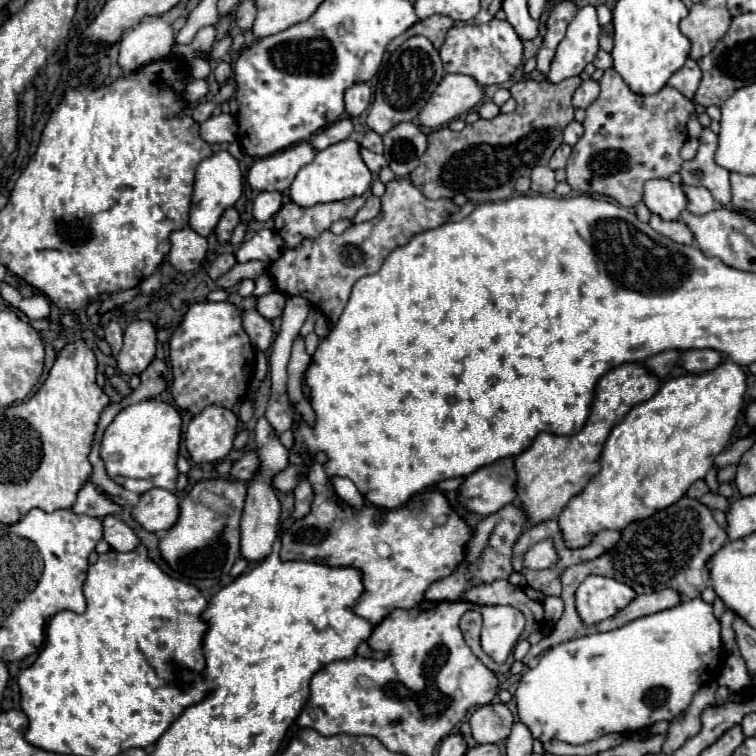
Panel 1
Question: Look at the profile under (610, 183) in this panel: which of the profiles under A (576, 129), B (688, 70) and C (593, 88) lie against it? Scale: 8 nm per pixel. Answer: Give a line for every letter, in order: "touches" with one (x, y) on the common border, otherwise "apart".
A: touches (580, 136)
B: touches (679, 91)
C: touches (597, 97)

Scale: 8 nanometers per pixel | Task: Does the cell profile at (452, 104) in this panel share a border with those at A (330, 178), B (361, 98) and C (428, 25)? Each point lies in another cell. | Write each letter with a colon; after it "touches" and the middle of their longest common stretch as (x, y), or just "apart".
A: apart
B: apart
C: apart

